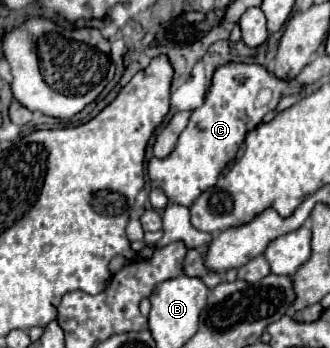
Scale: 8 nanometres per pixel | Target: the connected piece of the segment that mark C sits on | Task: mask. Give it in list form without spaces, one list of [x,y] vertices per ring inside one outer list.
[[[230,62],[220,66],[214,72],[212,86],[204,104],[192,112],[186,130],[180,134],[176,150],[164,160],[150,160],[148,174],[152,186],[162,188],[170,202],[190,208],[204,190],[216,184],[224,166],[236,156],[246,132],[254,130],[262,122],[264,114],[276,108],[286,86],[286,80],[276,78],[272,72],[258,64]]]

